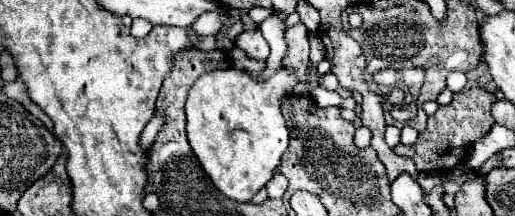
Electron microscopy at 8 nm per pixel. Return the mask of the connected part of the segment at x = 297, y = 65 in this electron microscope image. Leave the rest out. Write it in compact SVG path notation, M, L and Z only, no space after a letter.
M297 24L285 32L289 50L283 59L283 66L291 71L299 82L307 80L307 74L311 70L309 60L309 40L307 40L307 28L303 24Z

